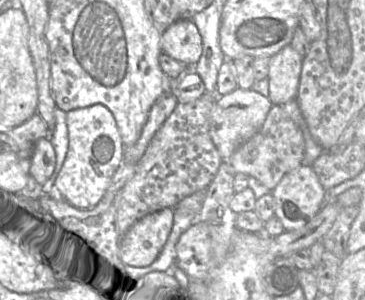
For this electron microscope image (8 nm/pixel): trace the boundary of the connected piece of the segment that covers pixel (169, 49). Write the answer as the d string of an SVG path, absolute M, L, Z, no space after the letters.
M181 19L161 32L163 53L193 66L202 53L202 38L196 24L190 19Z

